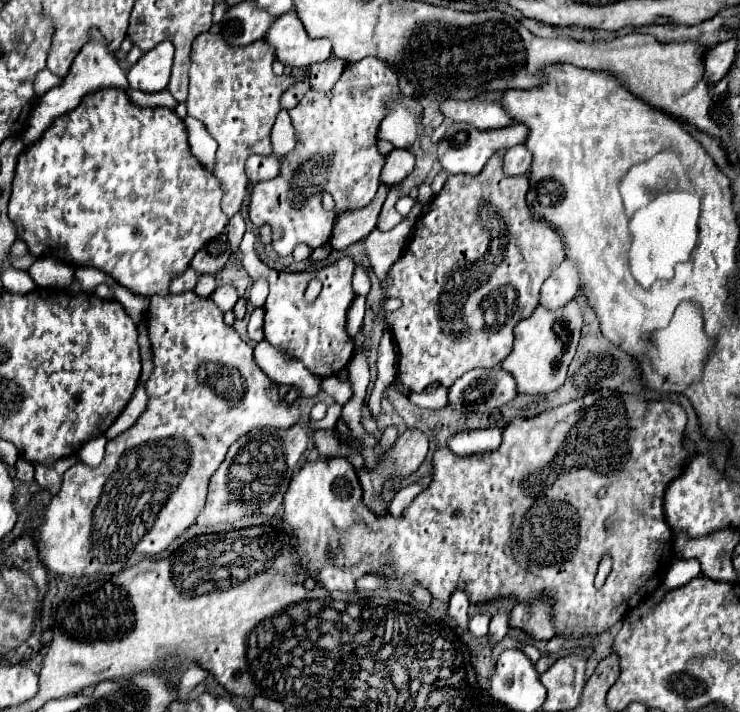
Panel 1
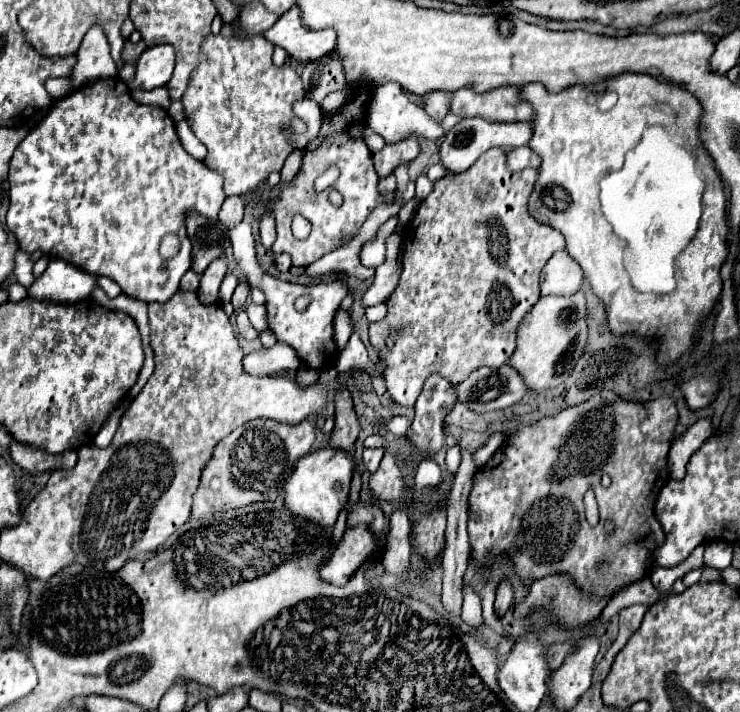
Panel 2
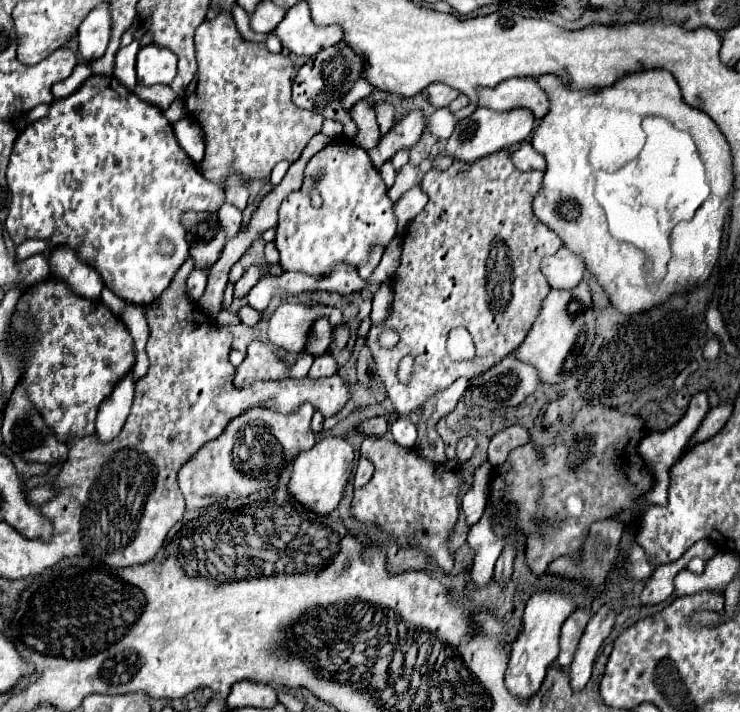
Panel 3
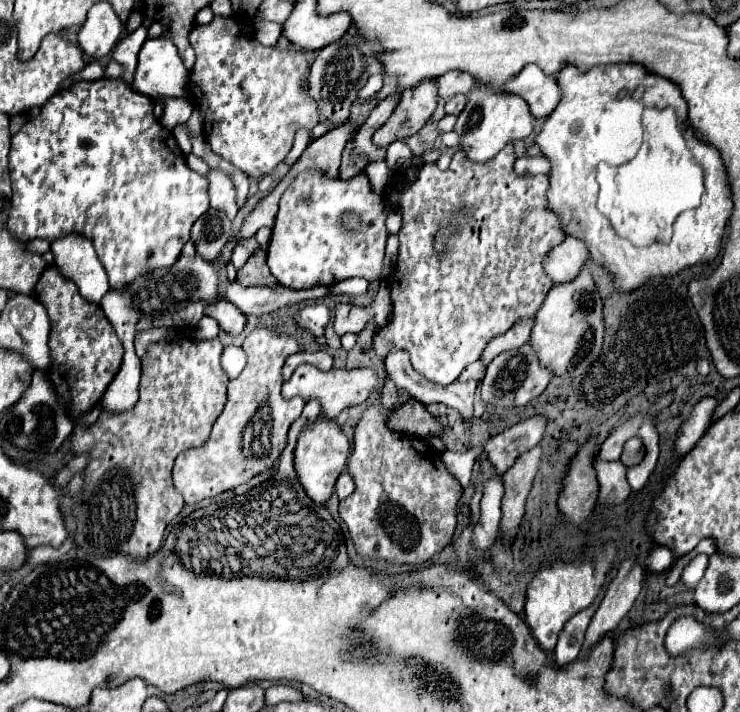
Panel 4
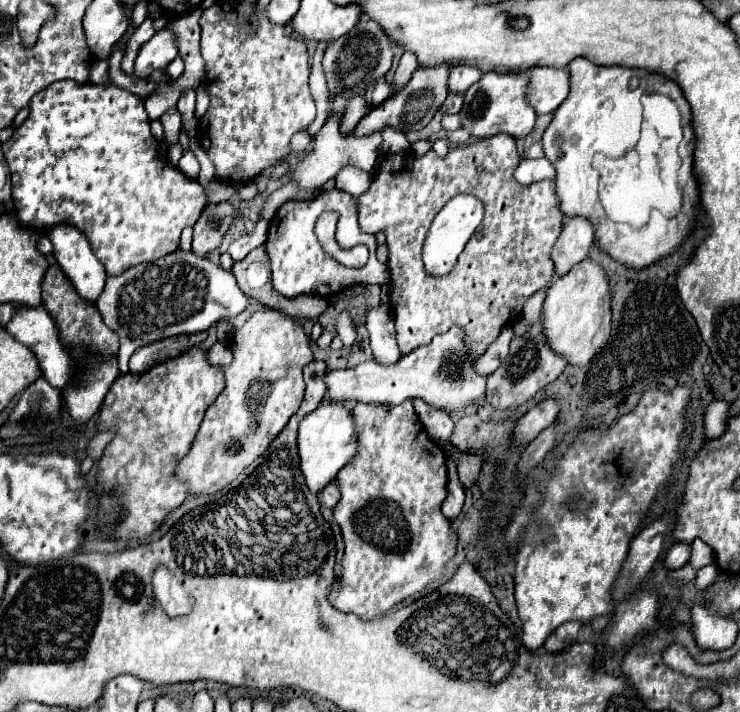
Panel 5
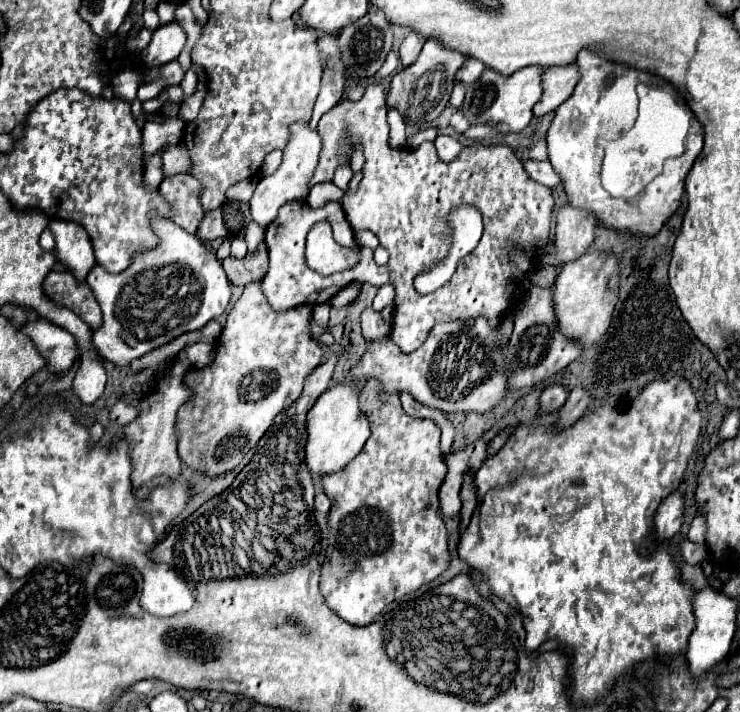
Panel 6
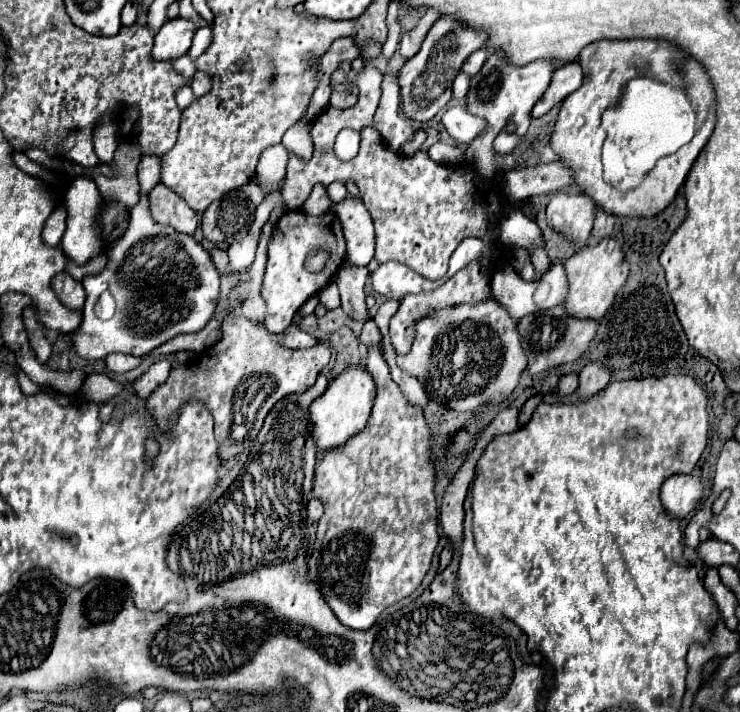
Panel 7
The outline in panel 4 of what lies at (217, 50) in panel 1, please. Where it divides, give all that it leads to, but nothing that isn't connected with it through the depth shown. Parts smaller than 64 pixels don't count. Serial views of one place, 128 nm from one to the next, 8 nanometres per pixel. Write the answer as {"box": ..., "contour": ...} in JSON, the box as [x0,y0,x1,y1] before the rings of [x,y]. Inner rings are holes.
{"box":[188,16,318,178],"contour":[[[214,16],[206,26],[194,26],[190,44],[196,52],[196,62],[190,72],[188,94],[196,100],[194,106],[206,112],[202,134],[212,146],[212,152],[246,172],[250,178],[270,174],[288,156],[294,132],[298,128],[312,130],[318,124],[318,104],[308,96],[306,88],[306,74],[310,72],[306,54],[292,46],[280,50],[278,46],[258,44],[240,16]]]}

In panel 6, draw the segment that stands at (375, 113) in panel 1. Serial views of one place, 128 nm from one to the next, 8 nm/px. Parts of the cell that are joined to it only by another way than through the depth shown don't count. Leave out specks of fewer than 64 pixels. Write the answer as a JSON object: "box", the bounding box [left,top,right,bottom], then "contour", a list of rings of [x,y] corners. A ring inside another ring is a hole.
{"box":[262,200,390,312],"contour":[[[296,200],[296,202],[288,202],[280,208],[276,220],[266,228],[266,246],[268,246],[268,256],[270,256],[270,266],[266,276],[262,278],[262,292],[270,304],[270,308],[274,312],[286,312],[292,310],[296,306],[314,306],[314,304],[324,304],[328,302],[338,290],[342,290],[344,286],[348,286],[350,282],[368,283],[377,288],[384,286],[390,282],[390,270],[386,266],[378,266],[372,258],[372,252],[368,250],[360,250],[360,260],[356,266],[344,270],[344,272],[336,272],[330,276],[320,276],[316,272],[312,272],[306,262],[304,262],[304,244],[306,244],[306,234],[310,232],[310,228],[316,222],[330,222],[332,232],[334,232],[334,240],[340,246],[346,248],[354,248],[354,240],[352,240],[352,226],[346,220],[346,214],[342,210],[340,204],[336,202],[328,202],[326,206],[312,210],[306,200]]]}

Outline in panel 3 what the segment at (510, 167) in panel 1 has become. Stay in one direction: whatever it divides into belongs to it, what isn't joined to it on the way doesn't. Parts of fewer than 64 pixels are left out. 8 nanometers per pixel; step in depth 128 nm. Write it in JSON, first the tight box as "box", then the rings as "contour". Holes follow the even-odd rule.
{"box":[512,144,546,170],"contour":[[[522,144],[520,150],[516,150],[512,154],[512,160],[516,164],[518,170],[546,170],[546,160],[544,156],[540,156],[540,152],[536,152],[530,144]]]}

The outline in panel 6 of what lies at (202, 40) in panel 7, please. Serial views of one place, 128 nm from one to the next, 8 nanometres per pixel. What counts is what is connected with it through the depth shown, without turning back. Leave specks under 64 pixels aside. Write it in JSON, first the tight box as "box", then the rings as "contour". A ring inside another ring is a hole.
{"box":[181,66,198,98],"contour":[[[194,66],[186,72],[183,81],[181,82],[182,89],[184,90],[184,98],[190,96],[194,93],[196,84],[198,82],[198,76],[195,73]]]}

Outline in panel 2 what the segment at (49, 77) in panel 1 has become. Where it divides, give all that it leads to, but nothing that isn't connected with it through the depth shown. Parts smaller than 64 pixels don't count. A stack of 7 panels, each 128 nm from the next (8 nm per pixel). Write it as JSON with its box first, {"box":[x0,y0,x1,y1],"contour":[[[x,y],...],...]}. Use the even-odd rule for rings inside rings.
{"box":[46,78,72,100],"contour":[[[52,78],[50,82],[46,82],[46,90],[52,98],[60,100],[64,96],[68,96],[72,90],[70,90],[70,78]]]}

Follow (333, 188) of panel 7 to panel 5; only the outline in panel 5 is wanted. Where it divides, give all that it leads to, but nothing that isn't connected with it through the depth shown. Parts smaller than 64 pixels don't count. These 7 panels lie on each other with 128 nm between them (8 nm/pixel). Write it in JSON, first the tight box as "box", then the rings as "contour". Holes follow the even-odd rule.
{"box":[336,96,372,198],"contour":[[[352,96],[348,100],[348,104],[346,104],[342,120],[340,120],[340,136],[342,138],[350,138],[352,130],[360,122],[360,118],[363,118],[372,107],[372,105],[366,104],[366,100],[362,96]],[[344,166],[336,176],[336,188],[348,192],[354,198],[360,196],[360,192],[366,192],[370,182],[372,182],[372,174],[362,172],[360,168],[354,168],[354,166],[348,166],[348,168]]]}

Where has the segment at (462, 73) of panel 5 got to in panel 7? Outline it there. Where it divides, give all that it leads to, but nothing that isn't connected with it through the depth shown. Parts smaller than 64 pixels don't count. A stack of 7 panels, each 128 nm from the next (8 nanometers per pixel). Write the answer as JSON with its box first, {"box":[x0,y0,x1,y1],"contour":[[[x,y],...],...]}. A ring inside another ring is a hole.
{"box":[462,48,488,76],"contour":[[[480,48],[480,50],[472,52],[472,56],[468,56],[468,60],[462,64],[462,70],[464,70],[468,76],[474,76],[474,74],[482,68],[482,64],[484,64],[486,58],[488,58],[488,50],[486,50],[486,48]]]}

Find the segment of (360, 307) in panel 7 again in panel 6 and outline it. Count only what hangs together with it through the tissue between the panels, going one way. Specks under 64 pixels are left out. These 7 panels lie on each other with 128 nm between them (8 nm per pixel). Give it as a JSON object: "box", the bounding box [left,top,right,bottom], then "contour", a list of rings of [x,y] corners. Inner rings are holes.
{"box":[362,307,390,338],"contour":[[[372,307],[362,311],[362,334],[364,338],[380,338],[390,334],[390,324],[386,324],[380,318],[380,312],[375,311]]]}

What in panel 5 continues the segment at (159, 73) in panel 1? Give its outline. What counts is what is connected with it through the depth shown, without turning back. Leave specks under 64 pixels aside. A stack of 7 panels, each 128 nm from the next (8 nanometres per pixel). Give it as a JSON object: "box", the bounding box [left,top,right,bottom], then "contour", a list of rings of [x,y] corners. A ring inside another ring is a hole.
{"box":[136,28,182,144],"contour":[[[162,28],[148,40],[136,58],[136,74],[140,78],[146,78],[152,70],[164,70],[174,58],[178,56],[178,44],[174,32],[168,28]],[[177,107],[168,111],[168,115],[161,118],[164,128],[164,138],[169,144],[174,144],[179,140],[182,129],[182,119]]]}

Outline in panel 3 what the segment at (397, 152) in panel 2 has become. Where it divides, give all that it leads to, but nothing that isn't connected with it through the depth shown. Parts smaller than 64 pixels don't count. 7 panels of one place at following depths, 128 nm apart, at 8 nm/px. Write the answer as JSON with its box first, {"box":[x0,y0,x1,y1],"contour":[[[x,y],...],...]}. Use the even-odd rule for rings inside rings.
{"box":[368,108,426,168],"contour":[[[420,108],[408,110],[402,118],[396,120],[396,124],[390,128],[390,132],[380,136],[378,146],[368,152],[370,158],[372,158],[372,164],[376,168],[380,168],[400,148],[414,146],[418,142],[420,134],[422,134],[424,126],[426,126],[426,120],[424,120],[422,110]]]}

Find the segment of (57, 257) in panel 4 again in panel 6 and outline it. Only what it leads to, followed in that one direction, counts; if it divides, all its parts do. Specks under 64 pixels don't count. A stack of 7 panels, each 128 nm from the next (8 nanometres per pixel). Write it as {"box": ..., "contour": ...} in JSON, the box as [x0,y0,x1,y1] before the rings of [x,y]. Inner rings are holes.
{"box":[50,222,96,280],"contour":[[[50,222],[50,230],[56,238],[54,252],[58,260],[66,264],[74,276],[84,280],[84,276],[96,264],[88,232],[76,222]]]}

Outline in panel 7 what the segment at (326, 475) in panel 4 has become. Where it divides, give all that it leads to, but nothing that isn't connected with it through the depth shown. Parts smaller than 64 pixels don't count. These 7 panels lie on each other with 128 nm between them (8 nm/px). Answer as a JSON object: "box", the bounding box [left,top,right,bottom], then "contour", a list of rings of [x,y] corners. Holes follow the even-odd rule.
{"box":[310,364,376,450],"contour":[[[348,364],[326,388],[326,392],[310,406],[310,418],[314,422],[314,436],[318,450],[338,448],[354,436],[354,432],[360,432],[364,428],[364,422],[368,422],[372,404],[376,396],[376,384],[370,372],[360,364]]]}

